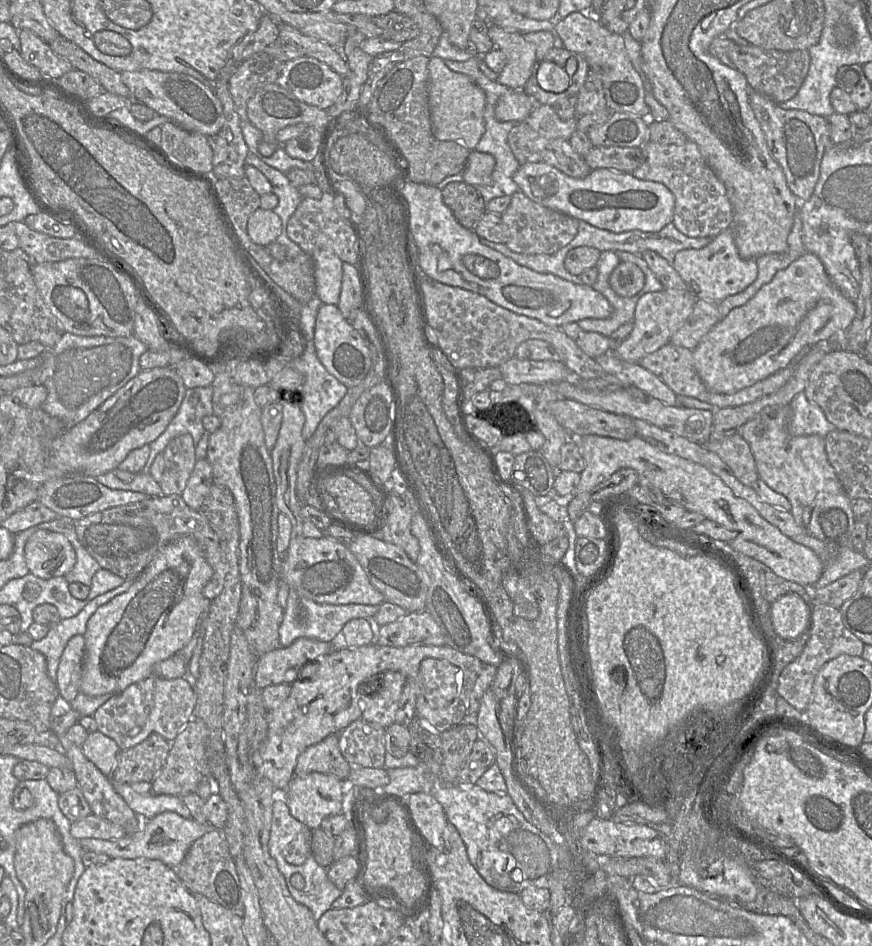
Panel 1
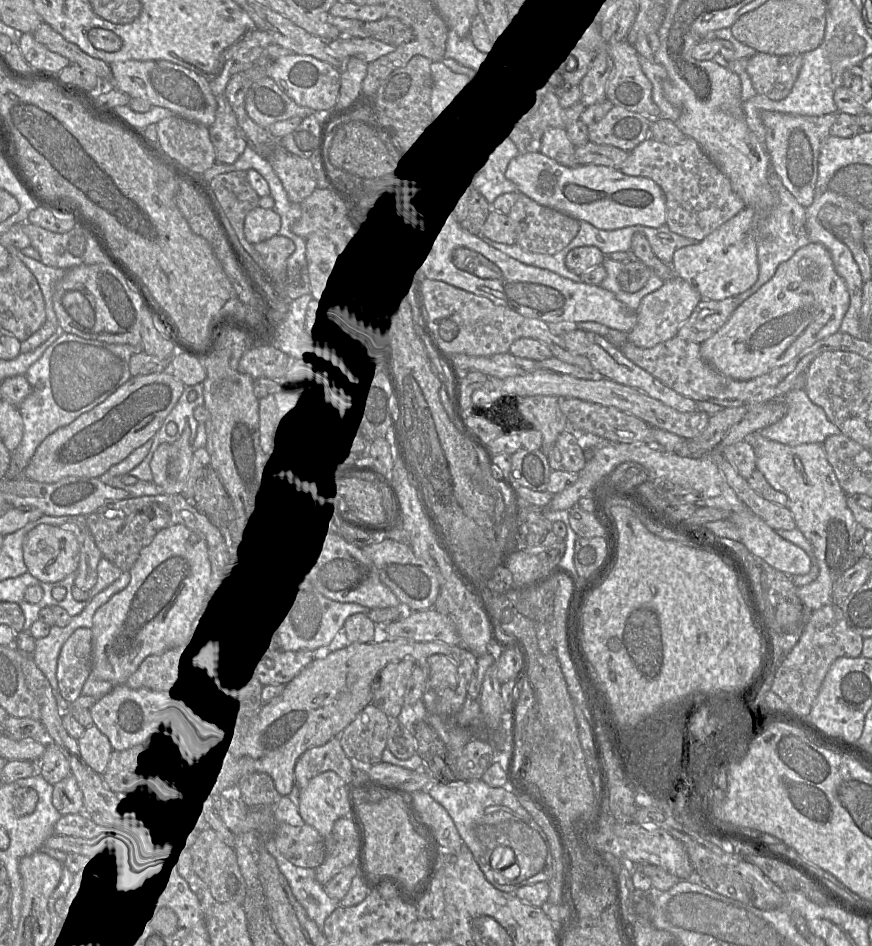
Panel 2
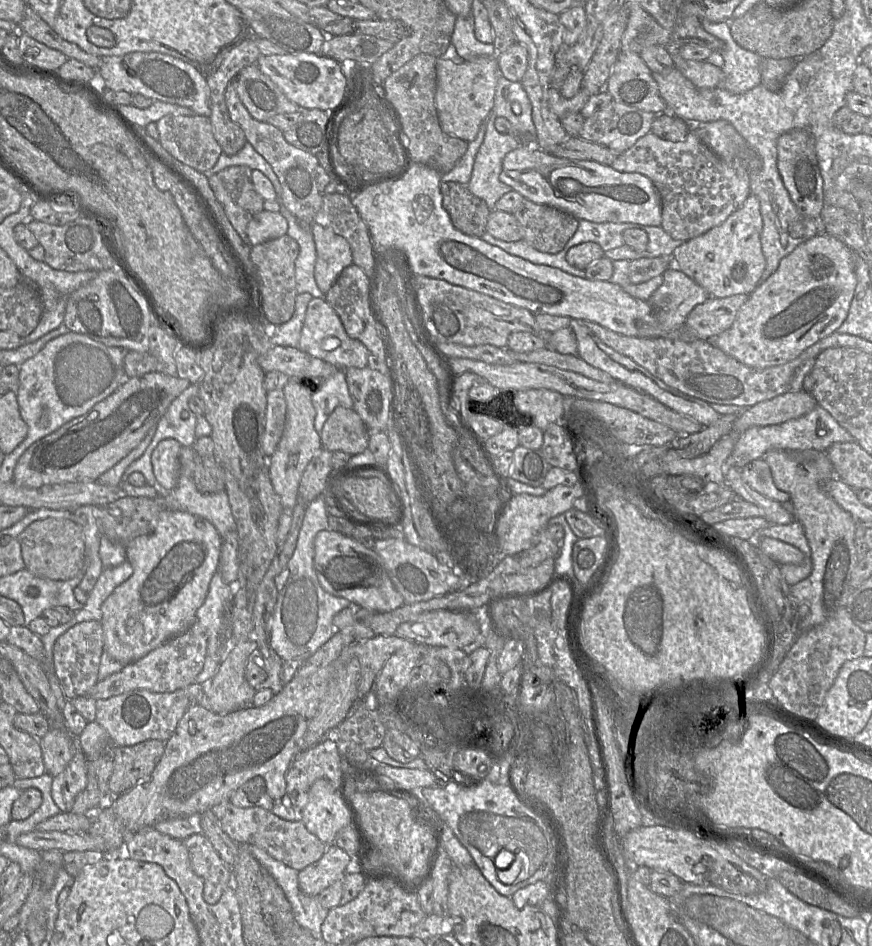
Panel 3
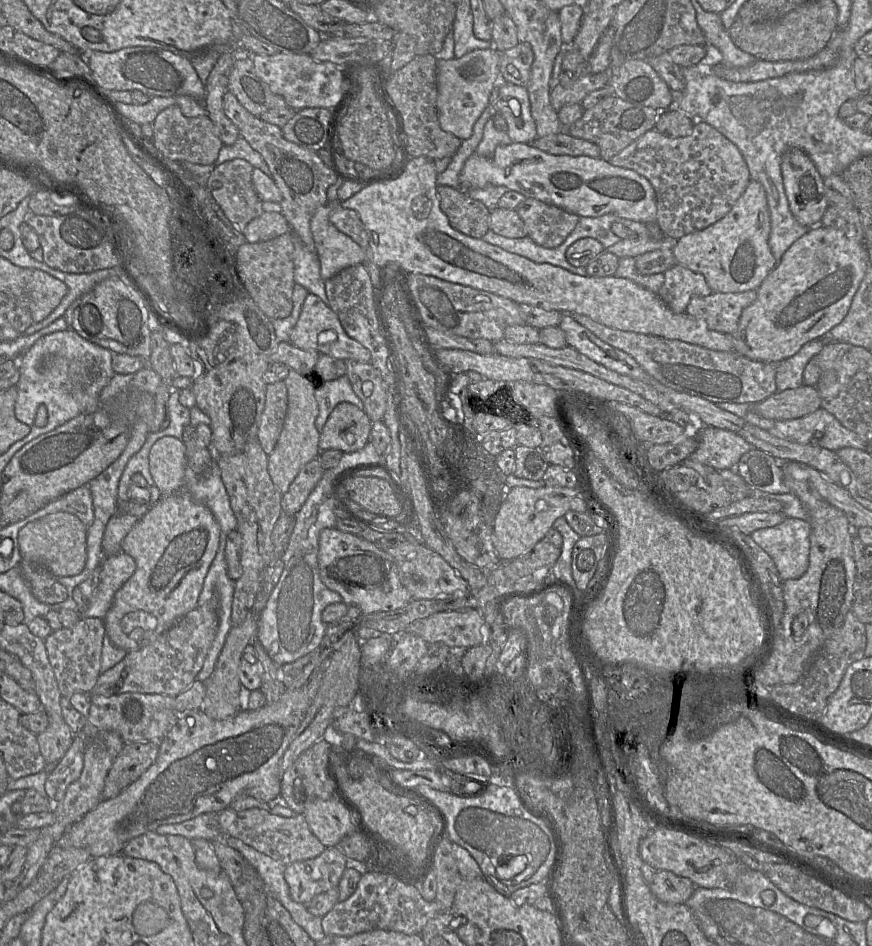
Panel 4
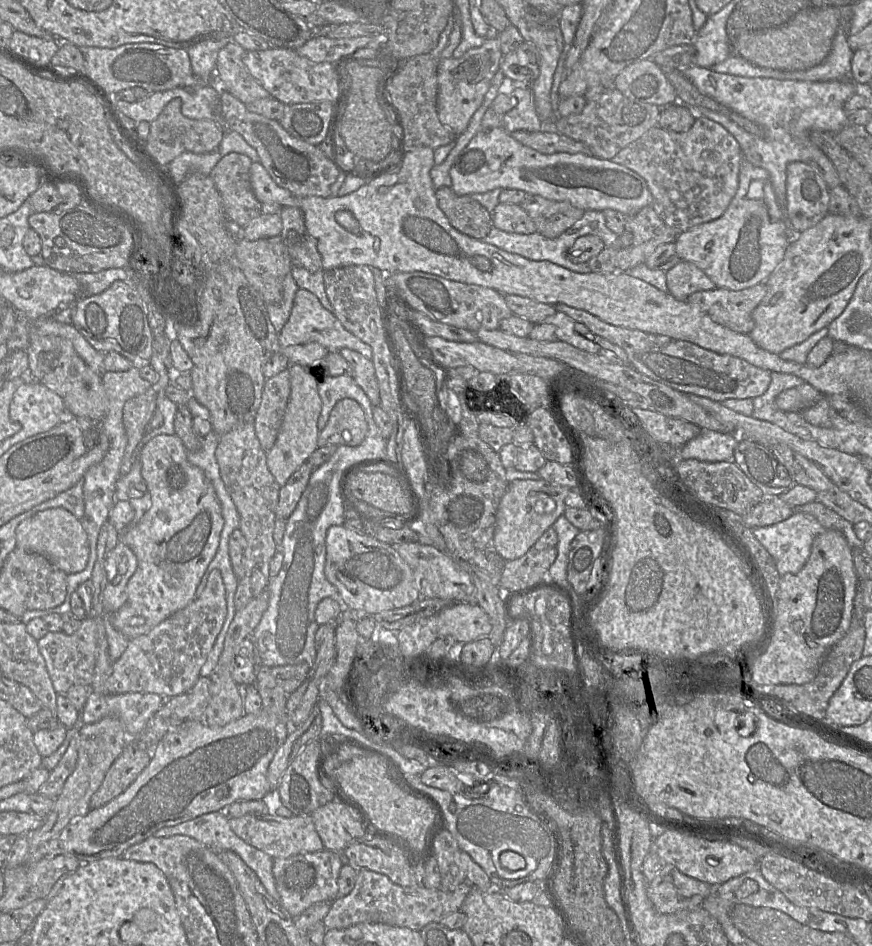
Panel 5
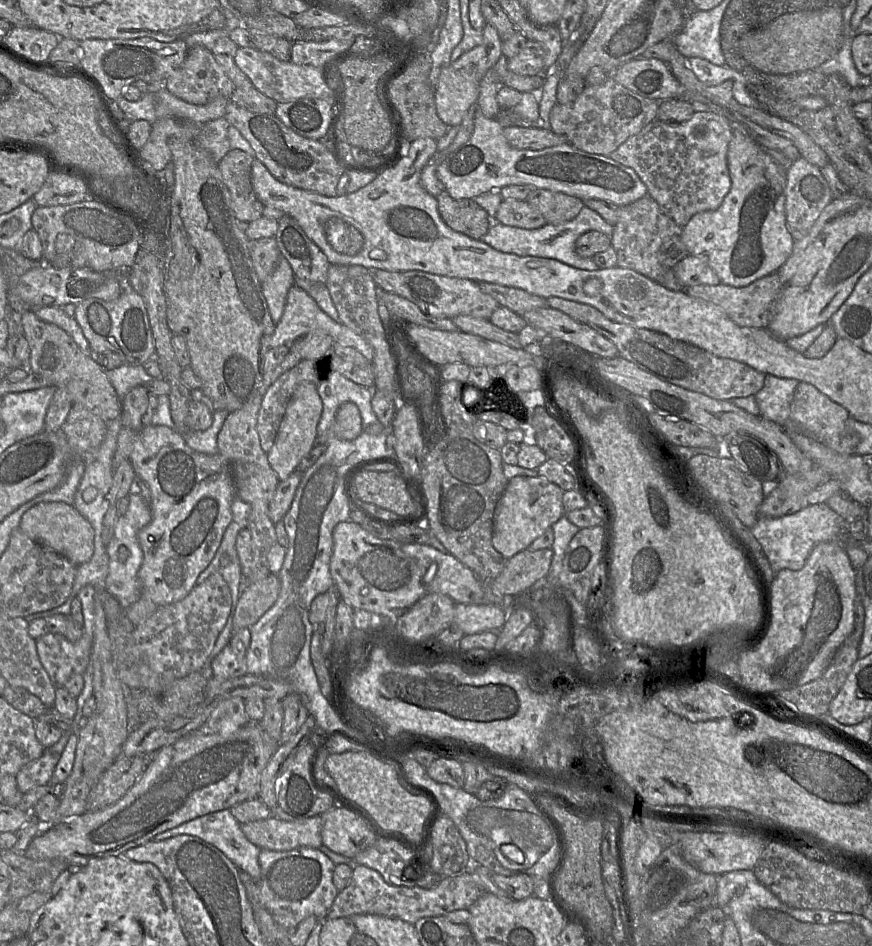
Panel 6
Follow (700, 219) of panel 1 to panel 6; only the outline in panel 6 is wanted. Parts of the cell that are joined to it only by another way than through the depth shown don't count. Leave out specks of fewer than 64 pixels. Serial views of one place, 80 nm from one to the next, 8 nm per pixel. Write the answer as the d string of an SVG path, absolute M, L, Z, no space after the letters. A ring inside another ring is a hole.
M695 112L692 117L679 124L667 124L658 119L649 123L638 134L628 138L610 158L632 168L647 187L650 195L663 213L680 227L684 227L697 213L718 209L731 188L727 165L727 152L733 135L731 124L714 112Z

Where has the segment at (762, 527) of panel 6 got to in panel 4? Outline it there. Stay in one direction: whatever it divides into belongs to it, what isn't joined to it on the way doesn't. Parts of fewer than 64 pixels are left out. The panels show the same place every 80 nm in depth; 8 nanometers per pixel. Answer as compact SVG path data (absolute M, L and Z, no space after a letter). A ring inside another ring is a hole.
M785 518L773 527L750 534L774 561L783 581L800 578L808 569L811 525L809 521Z

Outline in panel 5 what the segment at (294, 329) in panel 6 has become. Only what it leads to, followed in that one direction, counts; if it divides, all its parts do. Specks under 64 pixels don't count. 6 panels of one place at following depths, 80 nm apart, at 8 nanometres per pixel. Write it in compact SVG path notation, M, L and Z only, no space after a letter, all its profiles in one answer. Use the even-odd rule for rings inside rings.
M298 288L293 300L290 316L282 330L278 333L278 344L279 347L287 347L310 342L319 343L328 352L339 352L343 348L348 348L359 352L366 359L371 360L372 358L372 348L368 344L346 330L337 317L324 308L313 293L306 289Z

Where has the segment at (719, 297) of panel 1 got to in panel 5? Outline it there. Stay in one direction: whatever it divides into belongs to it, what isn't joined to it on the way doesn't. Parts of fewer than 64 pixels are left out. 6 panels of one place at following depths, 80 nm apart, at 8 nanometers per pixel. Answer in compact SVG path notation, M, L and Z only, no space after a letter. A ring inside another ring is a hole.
M744 159L739 171L738 189L726 211L719 218L696 225L680 233L675 241L681 261L689 261L701 269L716 287L739 291L765 282L784 258L791 238L784 212L777 202L769 173Z

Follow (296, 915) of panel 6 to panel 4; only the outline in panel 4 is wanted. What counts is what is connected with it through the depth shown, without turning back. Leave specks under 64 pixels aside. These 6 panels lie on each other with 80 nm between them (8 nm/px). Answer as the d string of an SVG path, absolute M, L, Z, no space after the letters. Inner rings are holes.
M336 846L326 848L315 858L288 864L284 877L291 898L306 905L316 895L337 888L346 862L347 857Z

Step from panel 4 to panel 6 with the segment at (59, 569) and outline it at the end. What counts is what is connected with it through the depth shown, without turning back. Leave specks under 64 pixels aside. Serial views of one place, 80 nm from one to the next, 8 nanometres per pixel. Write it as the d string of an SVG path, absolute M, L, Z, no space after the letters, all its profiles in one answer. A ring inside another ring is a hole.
M41 502L22 516L19 529L31 540L64 556L75 566L88 562L94 552L94 529L74 505Z

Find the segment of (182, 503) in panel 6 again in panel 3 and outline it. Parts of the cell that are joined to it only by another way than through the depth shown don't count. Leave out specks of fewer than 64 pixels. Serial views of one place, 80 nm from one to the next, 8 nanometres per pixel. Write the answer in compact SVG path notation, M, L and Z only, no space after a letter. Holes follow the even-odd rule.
M173 438L159 442L151 455L151 464L157 482L172 490L181 475L180 450L182 445ZM167 508L163 509L158 514L155 526L151 532L138 536L125 545L126 557L133 567L133 573L126 581L113 590L101 606L102 618L100 623L104 632L104 651L106 651L113 659L125 665L139 660L166 641L187 631L197 620L197 610L204 603L208 593L210 581L215 572L218 570L220 548L221 536L214 525L208 520L181 510L172 510Z

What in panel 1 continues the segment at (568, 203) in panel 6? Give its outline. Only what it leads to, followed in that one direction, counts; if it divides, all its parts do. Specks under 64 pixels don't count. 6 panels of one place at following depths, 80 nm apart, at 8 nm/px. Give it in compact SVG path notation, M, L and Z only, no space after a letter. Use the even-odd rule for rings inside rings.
M522 191L511 195L511 202L501 217L508 230L505 245L513 252L526 255L554 254L574 239L580 221L542 206L528 198Z

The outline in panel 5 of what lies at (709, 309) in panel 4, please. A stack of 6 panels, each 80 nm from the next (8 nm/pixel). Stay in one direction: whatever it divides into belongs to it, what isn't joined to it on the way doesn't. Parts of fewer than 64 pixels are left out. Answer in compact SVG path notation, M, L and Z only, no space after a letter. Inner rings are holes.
M764 282L739 291L715 287L695 292L686 301L708 314L714 322L735 332L749 334L754 328L752 312L766 292Z

